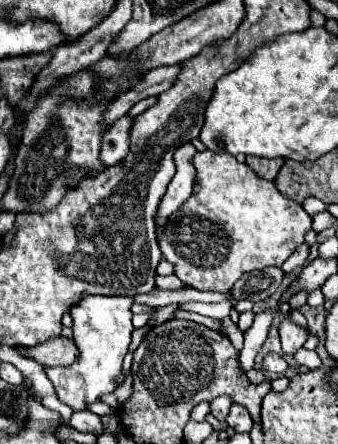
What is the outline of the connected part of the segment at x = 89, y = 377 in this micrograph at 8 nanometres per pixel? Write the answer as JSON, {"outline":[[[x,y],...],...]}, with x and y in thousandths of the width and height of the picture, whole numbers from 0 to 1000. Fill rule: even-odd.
{"outline":[[[254,667],[213,689],[213,743],[237,784],[237,811],[201,829],[136,829],[136,847],[160,865],[178,905],[201,910],[219,928],[254,923],[260,910],[296,905],[308,887],[349,874],[343,851],[361,847],[361,815],[391,757],[391,671],[379,667]]]}

